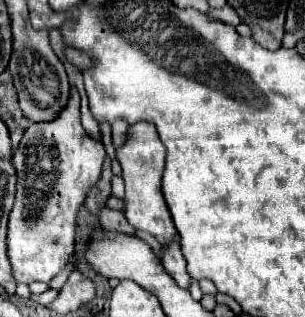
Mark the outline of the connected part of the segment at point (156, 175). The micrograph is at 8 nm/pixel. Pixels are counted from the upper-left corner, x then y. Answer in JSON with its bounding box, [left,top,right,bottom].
[115,121,175,245]

